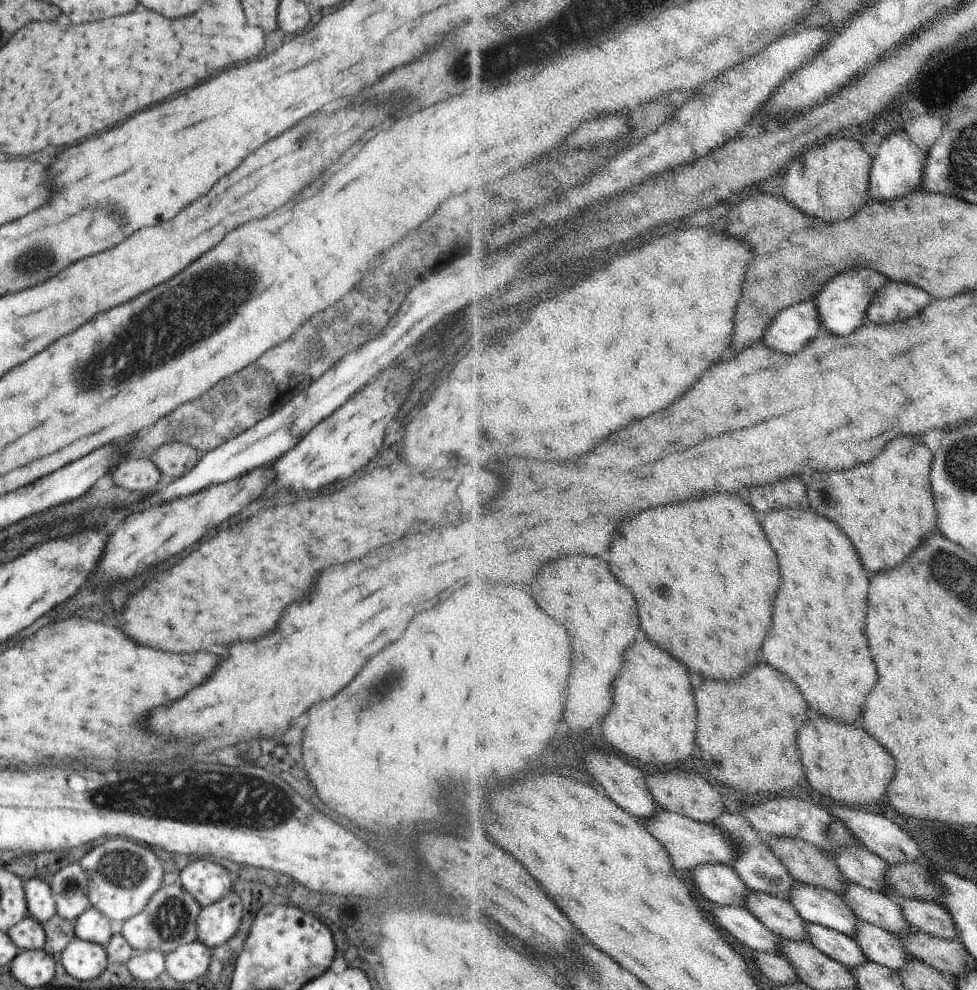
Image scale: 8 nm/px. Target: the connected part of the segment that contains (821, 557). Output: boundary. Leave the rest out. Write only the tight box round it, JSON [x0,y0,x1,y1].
[764,508,880,722]

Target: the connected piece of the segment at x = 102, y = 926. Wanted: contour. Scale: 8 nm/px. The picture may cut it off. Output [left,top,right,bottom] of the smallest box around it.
[75,906,112,945]

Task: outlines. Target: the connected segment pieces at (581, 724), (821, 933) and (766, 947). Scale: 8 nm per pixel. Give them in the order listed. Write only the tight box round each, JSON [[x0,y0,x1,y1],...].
[[534,556,642,732],[805,921,870,968],[714,904,786,954]]

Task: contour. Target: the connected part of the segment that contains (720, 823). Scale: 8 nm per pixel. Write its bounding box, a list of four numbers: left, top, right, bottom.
[712,811,796,899]

